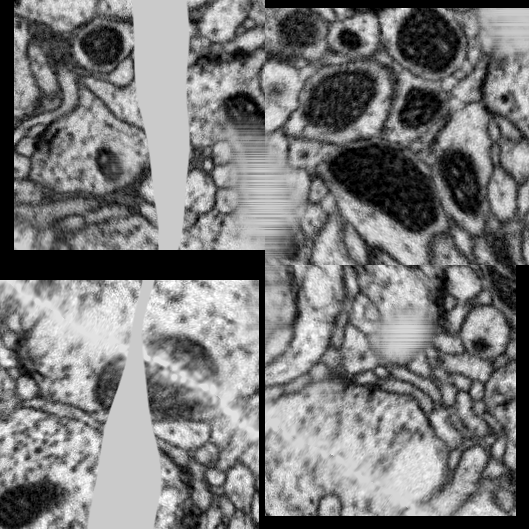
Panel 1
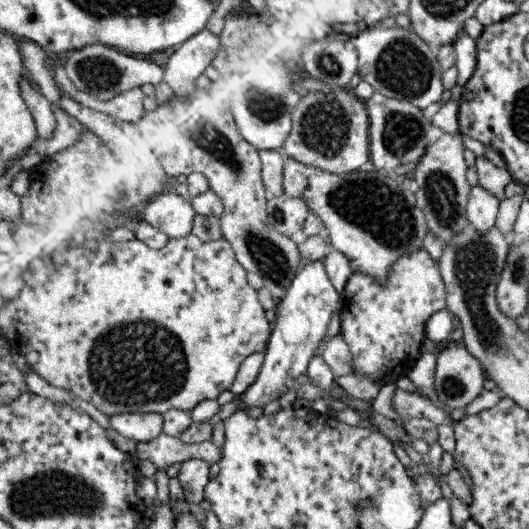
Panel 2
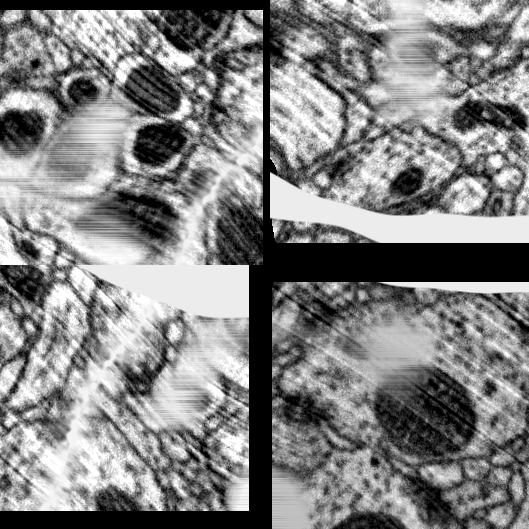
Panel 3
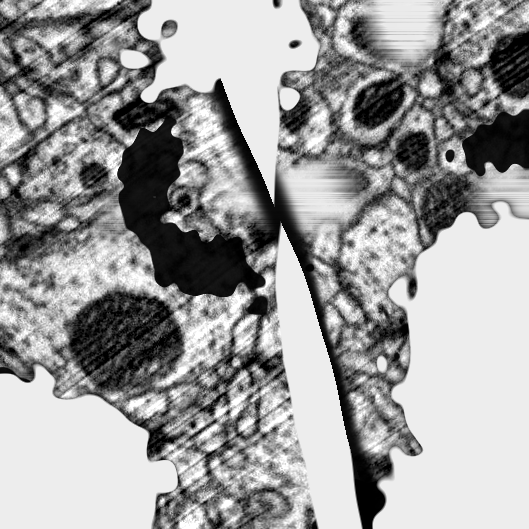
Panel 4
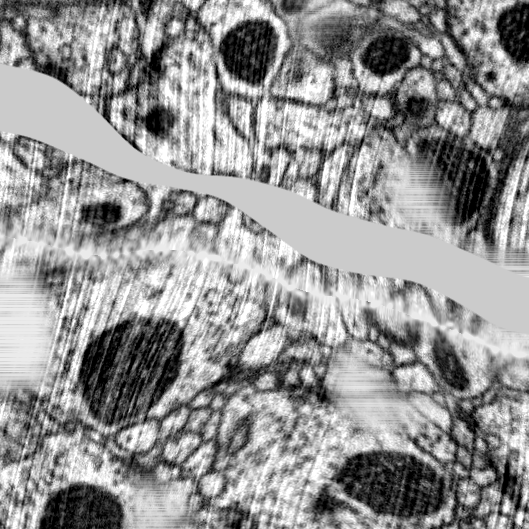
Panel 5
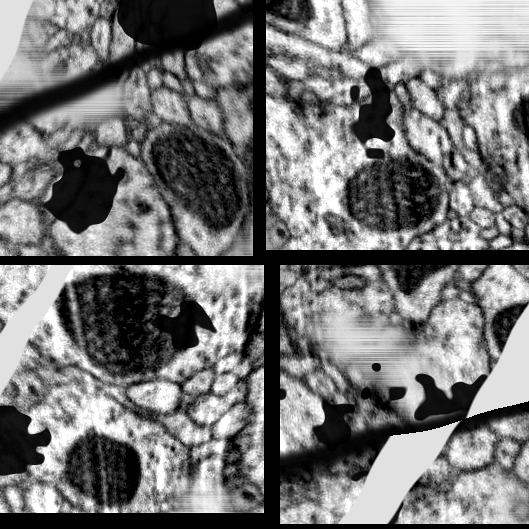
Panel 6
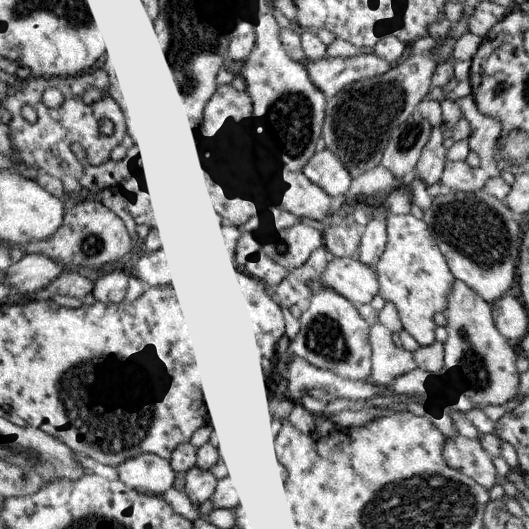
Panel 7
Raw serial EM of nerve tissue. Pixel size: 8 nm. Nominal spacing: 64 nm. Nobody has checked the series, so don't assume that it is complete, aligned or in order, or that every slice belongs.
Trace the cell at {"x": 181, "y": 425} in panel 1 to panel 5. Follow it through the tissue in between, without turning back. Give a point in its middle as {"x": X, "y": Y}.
{"x": 143, "y": 437}

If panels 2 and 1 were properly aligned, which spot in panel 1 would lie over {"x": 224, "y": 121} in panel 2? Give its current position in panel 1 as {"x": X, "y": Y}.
{"x": 253, "y": 87}

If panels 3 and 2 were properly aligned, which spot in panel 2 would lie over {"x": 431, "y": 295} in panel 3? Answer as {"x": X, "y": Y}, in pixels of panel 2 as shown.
{"x": 157, "y": 238}

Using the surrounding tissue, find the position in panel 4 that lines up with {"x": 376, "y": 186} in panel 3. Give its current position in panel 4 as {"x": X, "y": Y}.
{"x": 64, "y": 175}

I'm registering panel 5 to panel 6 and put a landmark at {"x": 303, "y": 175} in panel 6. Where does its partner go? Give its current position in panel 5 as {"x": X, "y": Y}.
{"x": 280, "y": 457}

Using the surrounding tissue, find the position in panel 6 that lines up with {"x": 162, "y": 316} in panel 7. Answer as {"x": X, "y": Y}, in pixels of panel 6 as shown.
{"x": 488, "y": 506}

